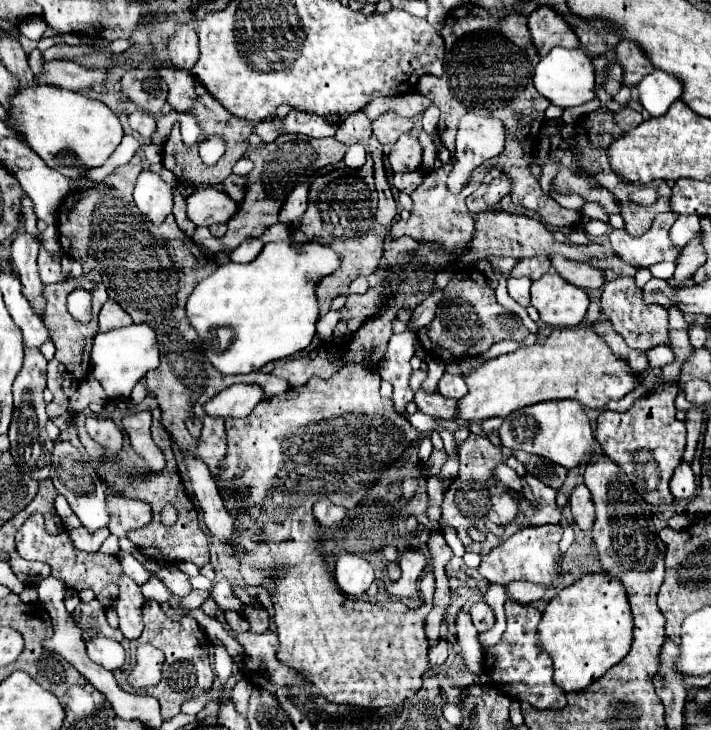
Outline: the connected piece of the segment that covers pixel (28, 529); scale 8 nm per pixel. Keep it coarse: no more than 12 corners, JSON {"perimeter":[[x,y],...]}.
{"perimeter":[[34,513],[16,535],[18,555],[48,563],[74,591],[116,601],[118,557],[74,547],[50,535]]}

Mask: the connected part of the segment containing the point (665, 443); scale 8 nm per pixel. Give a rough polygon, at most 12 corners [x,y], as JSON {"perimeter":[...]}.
{"perimeter":[[678,385],[624,413],[602,411],[596,439],[646,503],[672,503],[686,427]]}

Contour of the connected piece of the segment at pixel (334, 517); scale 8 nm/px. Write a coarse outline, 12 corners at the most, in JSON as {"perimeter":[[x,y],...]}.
{"perimeter":[[322,497],[314,503],[314,517],[326,527],[336,527],[346,509]]}

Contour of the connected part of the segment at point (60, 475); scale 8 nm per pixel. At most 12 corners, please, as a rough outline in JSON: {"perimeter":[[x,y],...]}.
{"perimeter":[[54,441],[52,483],[90,531],[108,525],[106,485],[68,441]]}

